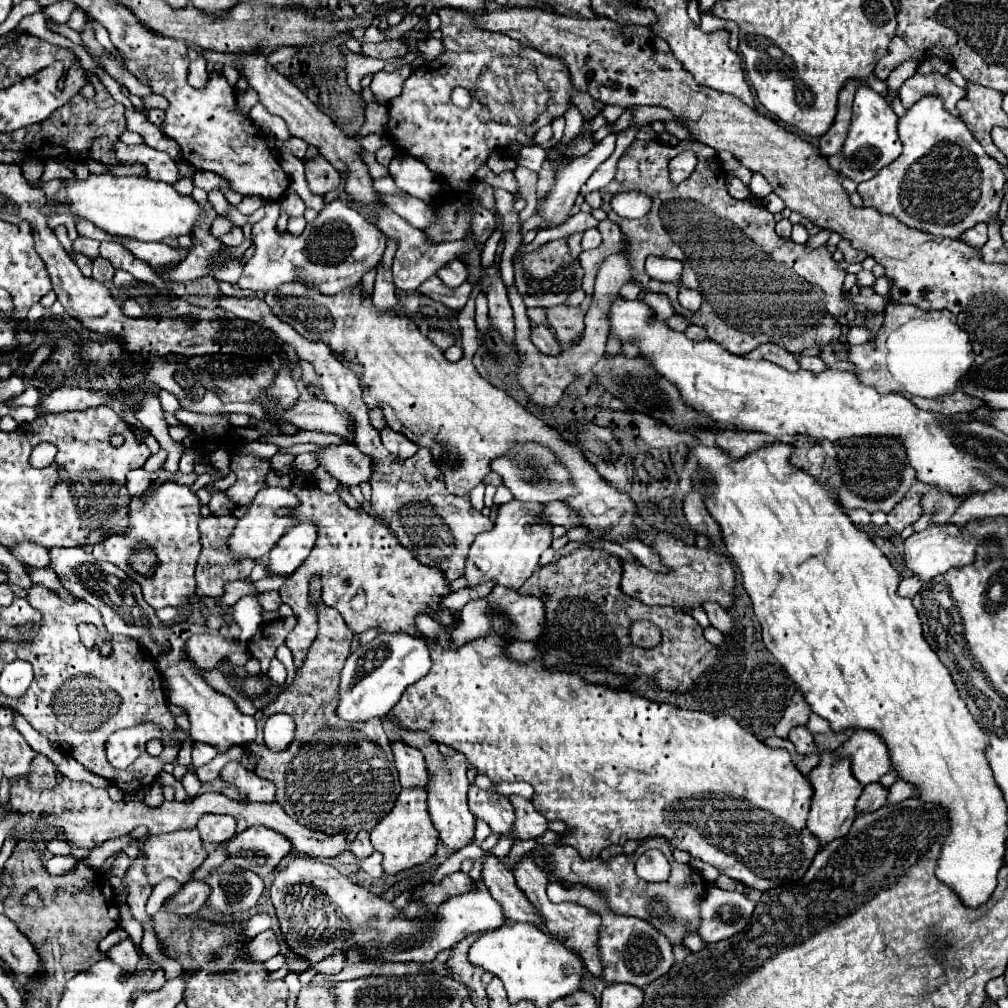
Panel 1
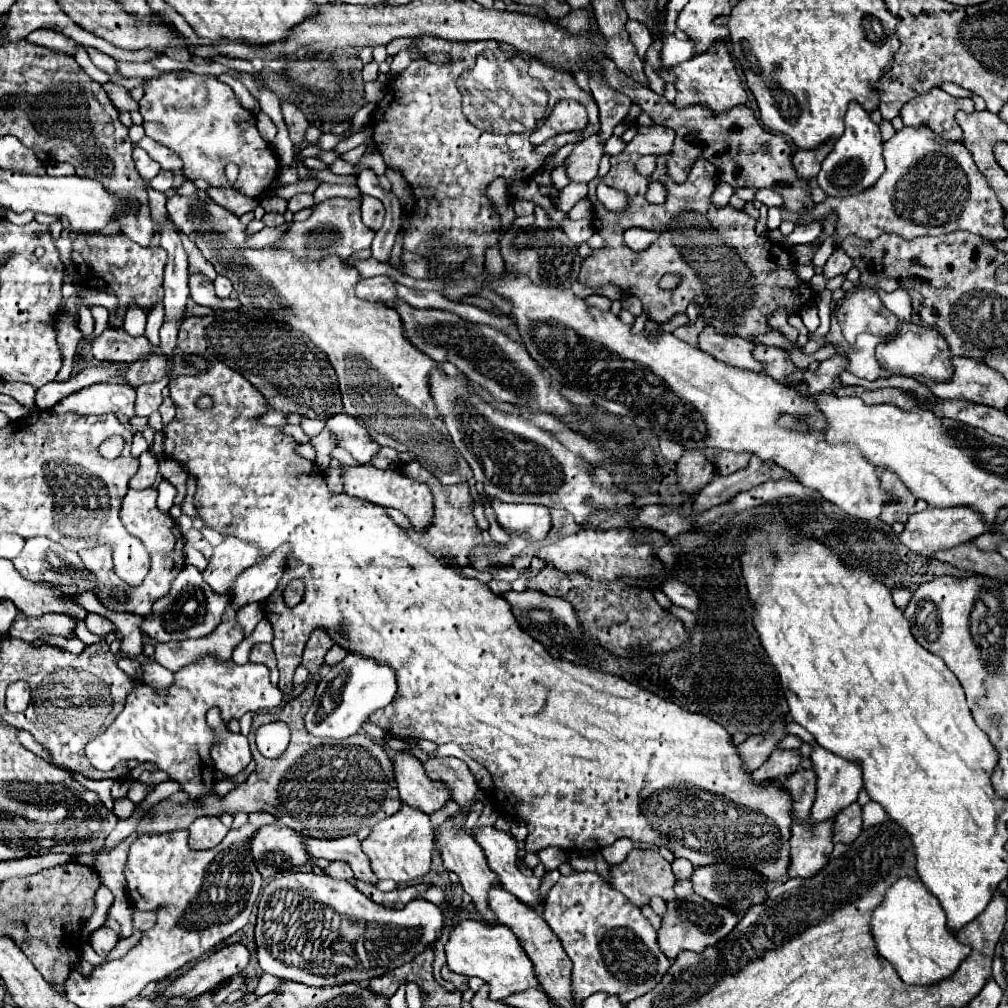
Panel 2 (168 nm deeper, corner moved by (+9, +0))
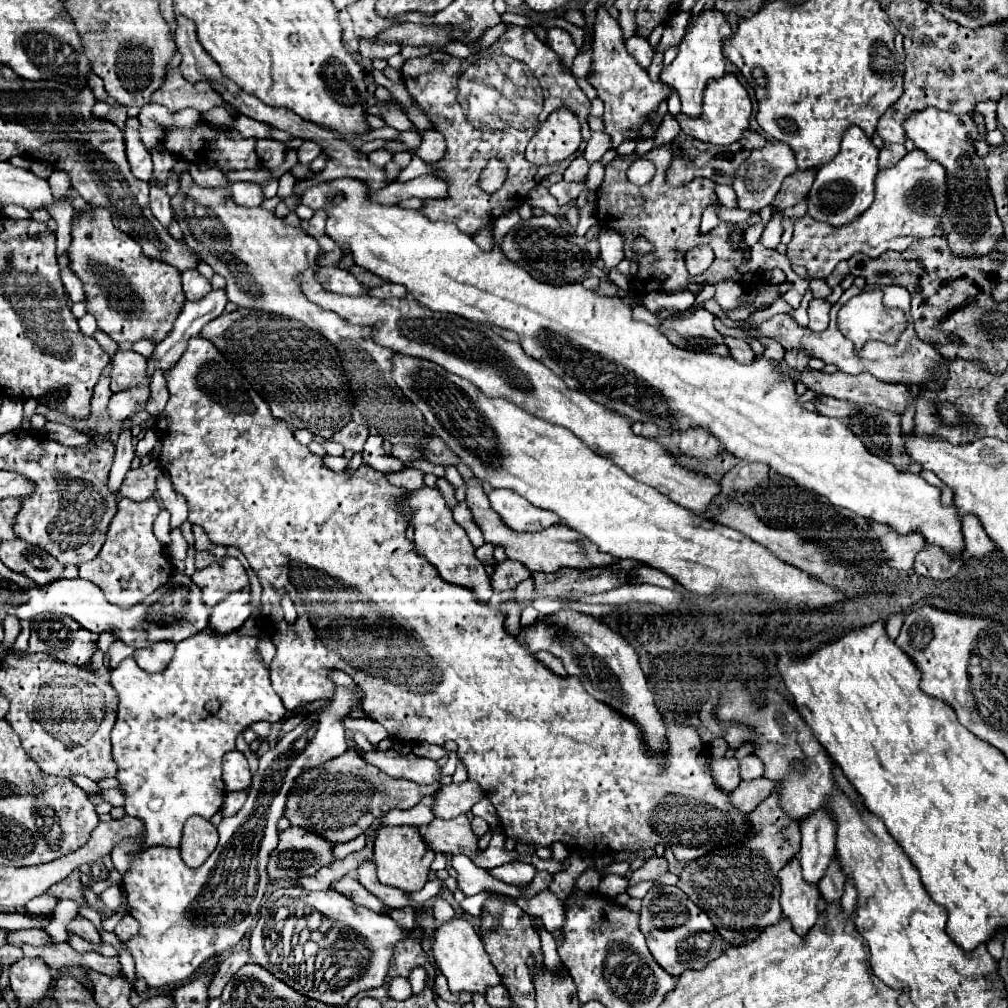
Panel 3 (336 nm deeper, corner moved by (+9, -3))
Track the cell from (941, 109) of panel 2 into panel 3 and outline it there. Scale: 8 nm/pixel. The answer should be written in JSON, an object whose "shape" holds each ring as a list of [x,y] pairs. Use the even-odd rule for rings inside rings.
{"shape":[[[921,109],[921,113],[913,113],[913,117],[909,117],[909,121],[905,121],[905,133],[907,137],[915,143],[917,149],[925,151],[927,157],[939,161],[947,173],[949,173],[949,209],[945,213],[943,219],[943,231],[945,237],[949,241],[949,245],[953,247],[953,253],[961,253],[961,255],[985,255],[989,251],[995,249],[995,237],[1003,235],[1003,225],[1001,219],[995,213],[995,203],[987,185],[987,169],[981,161],[981,157],[975,153],[973,149],[973,141],[981,139],[981,135],[977,133],[977,127],[971,119],[971,115],[953,115],[953,113],[945,113],[939,109]]]}

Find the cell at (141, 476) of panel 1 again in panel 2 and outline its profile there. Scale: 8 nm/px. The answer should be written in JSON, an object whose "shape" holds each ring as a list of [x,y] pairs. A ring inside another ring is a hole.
{"shape":[[[151,452],[141,454],[139,458],[139,470],[135,472],[135,476],[129,480],[129,488],[133,490],[145,490],[151,488],[157,480],[157,460],[153,458]]]}

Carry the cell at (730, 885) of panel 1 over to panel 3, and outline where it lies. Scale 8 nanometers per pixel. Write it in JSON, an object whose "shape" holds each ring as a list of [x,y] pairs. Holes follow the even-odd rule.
{"shape":[[[773,791],[761,805],[757,805],[757,809],[753,809],[753,813],[749,813],[749,823],[753,825],[753,835],[749,835],[741,845],[723,847],[697,861],[685,863],[685,869],[679,875],[681,881],[677,885],[677,887],[681,887],[681,891],[685,891],[689,895],[689,899],[697,907],[701,907],[709,915],[715,929],[723,935],[723,939],[729,945],[741,945],[741,943],[747,943],[757,937],[757,935],[731,935],[731,929],[735,929],[735,931],[763,929],[781,919],[783,913],[781,913],[781,905],[779,905],[779,871],[789,859],[793,859],[799,853],[799,845],[801,845],[799,821],[793,821],[781,809],[779,791]]]}

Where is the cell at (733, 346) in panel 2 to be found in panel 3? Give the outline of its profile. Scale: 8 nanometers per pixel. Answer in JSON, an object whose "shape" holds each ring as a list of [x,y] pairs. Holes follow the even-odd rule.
{"shape":[[[699,309],[695,315],[687,319],[677,319],[677,321],[667,319],[659,325],[659,329],[663,331],[665,337],[669,337],[669,341],[673,341],[673,345],[681,349],[731,357],[723,335],[713,327],[713,319],[715,319],[713,313]]]}

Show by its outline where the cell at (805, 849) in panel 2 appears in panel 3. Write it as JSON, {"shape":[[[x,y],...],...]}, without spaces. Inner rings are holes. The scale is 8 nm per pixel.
{"shape":[[[795,857],[779,873],[781,881],[781,907],[783,915],[791,919],[793,929],[805,935],[817,921],[817,903],[821,893],[817,885],[809,885],[801,873],[801,863]]]}

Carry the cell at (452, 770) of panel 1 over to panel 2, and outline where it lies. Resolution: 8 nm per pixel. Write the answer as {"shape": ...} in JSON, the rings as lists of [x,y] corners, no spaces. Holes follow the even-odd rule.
{"shape":[[[449,818],[437,828],[435,844],[437,844],[437,850],[441,852],[441,858],[443,858],[445,868],[451,870],[451,872],[455,872],[459,876],[459,884],[471,896],[473,906],[479,912],[481,920],[487,922],[487,924],[495,924],[497,920],[495,920],[495,914],[489,908],[489,896],[487,894],[489,894],[489,890],[495,884],[501,884],[501,882],[499,882],[497,874],[493,874],[493,870],[489,870],[489,866],[485,866],[485,854],[483,854],[481,846],[477,846],[477,842],[473,842],[471,834],[467,834],[467,832],[455,832]]]}

